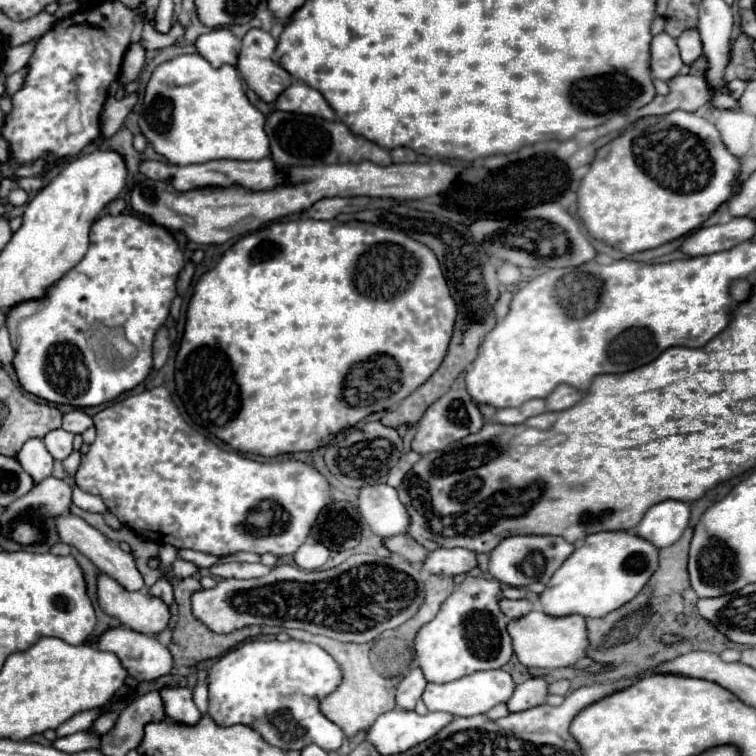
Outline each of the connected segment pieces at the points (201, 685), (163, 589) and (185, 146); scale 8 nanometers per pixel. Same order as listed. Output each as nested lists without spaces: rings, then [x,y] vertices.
[[[206,670],[198,672],[198,686],[194,688],[194,702],[202,714],[206,714],[206,710],[208,710],[208,686],[206,686],[204,678],[206,678]]]
[[[162,578],[162,580],[158,580],[152,588],[148,588],[148,592],[152,594],[152,596],[156,596],[156,598],[160,598],[166,606],[172,606],[172,602],[174,602],[174,596],[172,596],[172,586]]]
[[[182,54],[164,64],[160,64],[150,82],[146,84],[146,94],[140,108],[140,132],[146,136],[148,144],[156,154],[164,156],[174,166],[204,164],[210,160],[232,158],[232,160],[262,160],[270,156],[268,136],[264,132],[264,114],[250,104],[242,90],[238,70],[234,66],[212,68],[200,54]]]

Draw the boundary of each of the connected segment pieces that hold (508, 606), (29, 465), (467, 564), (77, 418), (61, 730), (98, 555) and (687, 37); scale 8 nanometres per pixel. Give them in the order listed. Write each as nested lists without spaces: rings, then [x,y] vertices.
[[[502,598],[500,600],[500,610],[504,610],[504,614],[512,620],[512,618],[520,618],[524,614],[528,614],[530,610],[534,610],[536,604],[530,602],[530,600],[508,600],[508,598]]]
[[[30,438],[22,446],[22,450],[18,452],[18,462],[34,478],[34,482],[40,482],[40,480],[52,476],[54,458],[50,456],[50,452],[46,450],[46,446],[40,438]]]
[[[438,548],[428,554],[424,568],[430,574],[446,574],[446,576],[458,576],[466,574],[472,568],[478,566],[478,554],[464,548]]]
[[[72,410],[72,412],[64,414],[62,428],[72,434],[82,434],[90,426],[92,426],[92,418],[84,410]]]
[[[86,710],[86,712],[78,712],[76,716],[72,716],[68,722],[64,722],[62,726],[56,728],[56,734],[58,738],[62,736],[70,736],[70,734],[76,734],[76,732],[84,732],[92,726],[92,722],[100,716],[100,710]]]
[[[64,514],[64,516],[58,518],[58,532],[60,532],[60,540],[62,540],[62,542],[66,542],[66,544],[74,546],[76,550],[80,550],[86,558],[90,558],[90,562],[92,562],[98,570],[102,570],[102,572],[106,572],[108,576],[112,576],[112,578],[114,578],[116,582],[120,582],[126,590],[132,590],[132,592],[142,590],[144,578],[142,578],[140,570],[136,568],[136,558],[134,558],[132,552],[122,550],[114,540],[106,538],[102,532],[98,532],[96,528],[92,528],[90,524],[86,524],[82,518],[78,518],[78,516],[74,516],[74,514]]]
[[[686,30],[678,38],[678,48],[684,64],[692,64],[694,60],[698,60],[702,56],[702,42],[700,42],[698,30]]]

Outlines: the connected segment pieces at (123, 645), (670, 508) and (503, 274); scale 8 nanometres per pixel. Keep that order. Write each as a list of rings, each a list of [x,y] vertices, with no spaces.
[[[110,626],[96,642],[98,650],[112,652],[136,680],[154,680],[172,670],[172,654],[156,636],[140,634],[124,626]]]
[[[664,500],[652,506],[636,528],[636,534],[650,540],[658,548],[672,546],[684,532],[690,520],[690,504]]]
[[[504,262],[504,264],[498,268],[498,282],[502,282],[504,286],[518,284],[520,280],[522,280],[522,272],[520,272],[518,266]]]

